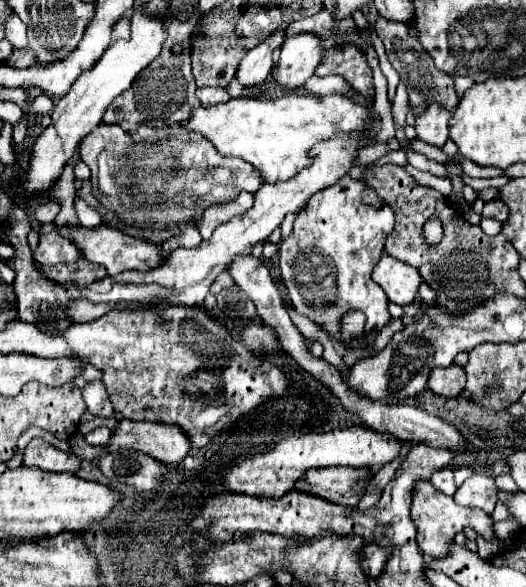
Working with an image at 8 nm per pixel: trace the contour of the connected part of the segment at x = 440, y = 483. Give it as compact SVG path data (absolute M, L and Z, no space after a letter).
M440 469L440 471L436 471L436 473L432 473L432 477L430 477L430 483L436 487L436 489L440 489L442 493L446 493L446 495L454 495L456 493L456 483L454 483L454 473L452 473L452 469Z

